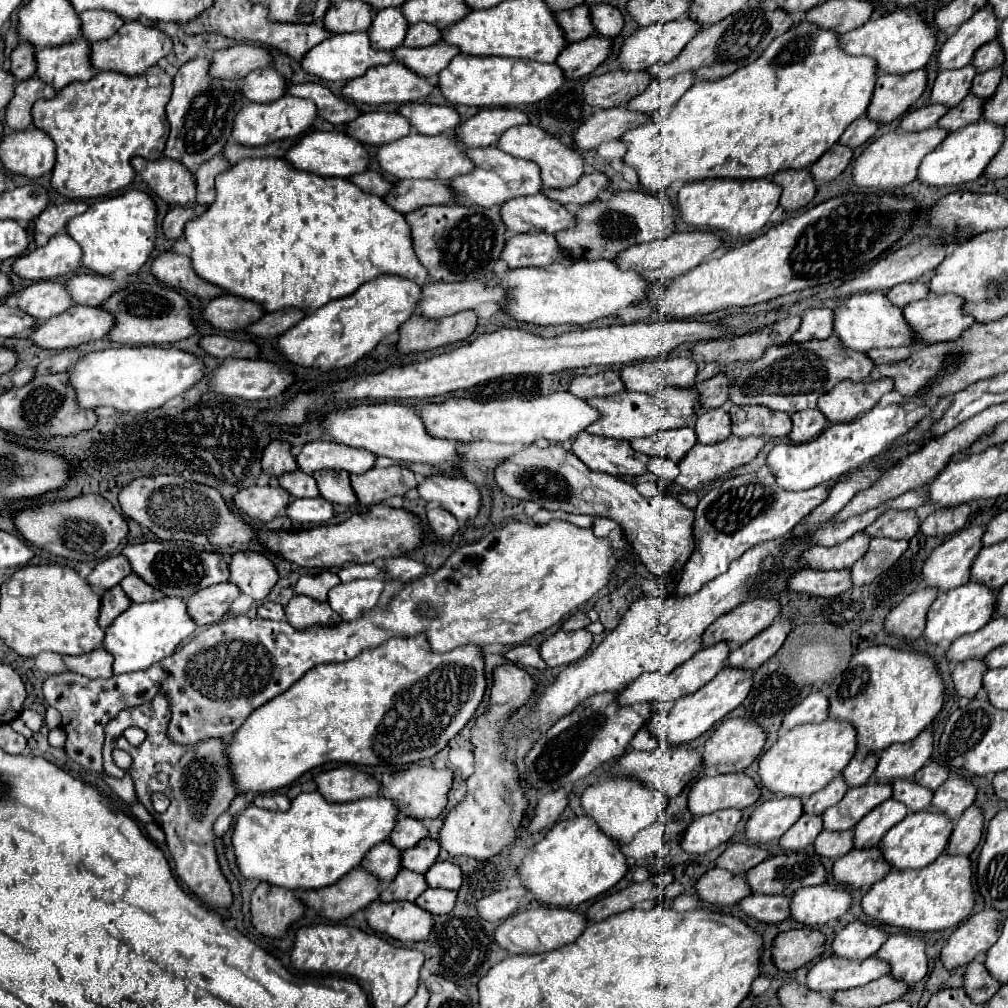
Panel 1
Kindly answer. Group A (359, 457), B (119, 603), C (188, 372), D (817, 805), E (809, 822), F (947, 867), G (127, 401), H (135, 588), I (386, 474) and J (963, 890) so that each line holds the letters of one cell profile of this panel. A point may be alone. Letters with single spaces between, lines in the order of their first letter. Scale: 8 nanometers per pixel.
A
B
C G
D
E
F J
H
I

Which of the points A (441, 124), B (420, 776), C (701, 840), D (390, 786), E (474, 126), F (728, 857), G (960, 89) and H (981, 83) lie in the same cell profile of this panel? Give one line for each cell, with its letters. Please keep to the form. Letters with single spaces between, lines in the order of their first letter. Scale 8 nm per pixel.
A
B D
C
E
F
G
H

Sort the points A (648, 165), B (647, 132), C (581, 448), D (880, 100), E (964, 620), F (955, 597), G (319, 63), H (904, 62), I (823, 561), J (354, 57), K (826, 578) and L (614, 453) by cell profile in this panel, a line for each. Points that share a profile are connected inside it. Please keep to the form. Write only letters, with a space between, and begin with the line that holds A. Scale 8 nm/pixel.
A B
C L
D
E F
G J
H
I
K

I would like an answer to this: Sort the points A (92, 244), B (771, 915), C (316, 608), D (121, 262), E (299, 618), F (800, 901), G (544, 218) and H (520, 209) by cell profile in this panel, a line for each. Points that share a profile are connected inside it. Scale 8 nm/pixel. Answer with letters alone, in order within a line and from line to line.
A D
B
C E
F
G H

